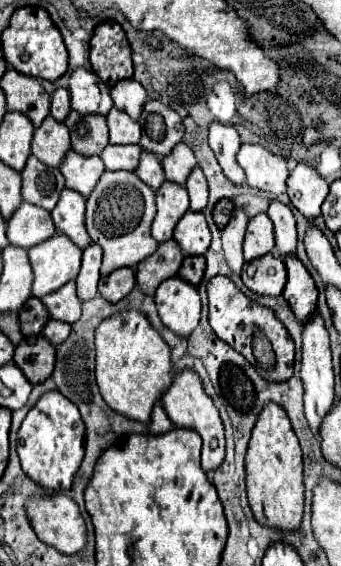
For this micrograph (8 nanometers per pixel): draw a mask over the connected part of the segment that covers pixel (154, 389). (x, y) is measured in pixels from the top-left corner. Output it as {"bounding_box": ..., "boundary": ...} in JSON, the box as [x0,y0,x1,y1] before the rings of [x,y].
{"bounding_box":[96,310,172,424],"boundary":[[[126,310],[96,328],[96,382],[106,404],[118,414],[150,424],[154,404],[172,384],[170,348],[142,312]]]}

